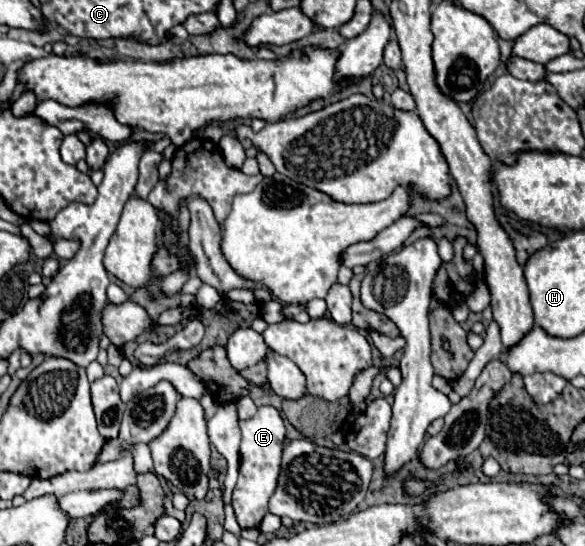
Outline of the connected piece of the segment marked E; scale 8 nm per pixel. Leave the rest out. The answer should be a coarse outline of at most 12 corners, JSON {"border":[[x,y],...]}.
{"border":[[264,405],[240,419],[232,507],[258,527],[276,489],[286,429]]}

